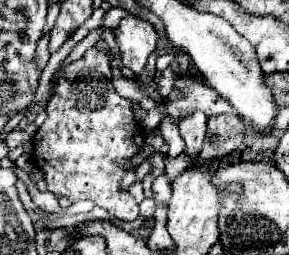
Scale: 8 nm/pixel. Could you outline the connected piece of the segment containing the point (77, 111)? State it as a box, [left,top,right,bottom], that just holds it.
[32,48,144,222]

